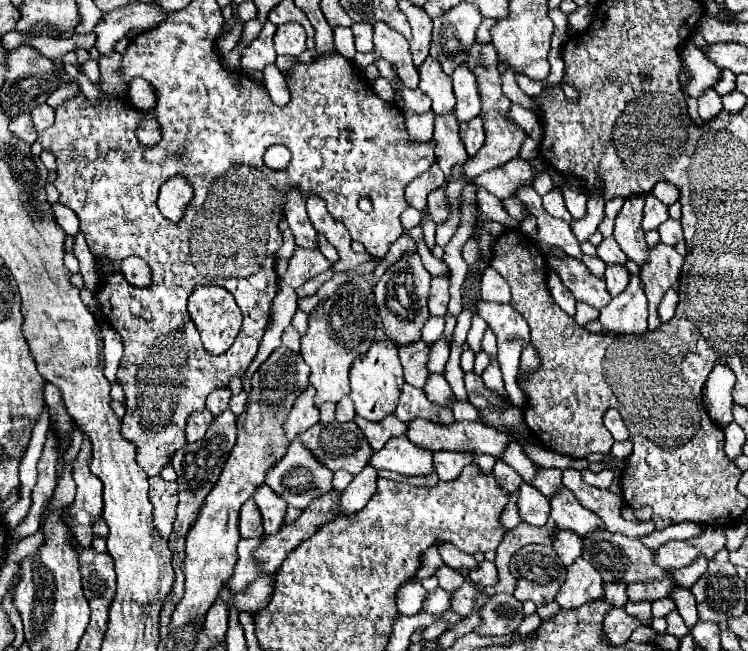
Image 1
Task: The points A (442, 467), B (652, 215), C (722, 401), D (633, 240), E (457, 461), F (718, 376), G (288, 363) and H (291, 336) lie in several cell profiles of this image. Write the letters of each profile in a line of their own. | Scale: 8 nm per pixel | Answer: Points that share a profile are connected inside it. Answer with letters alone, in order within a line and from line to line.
A E
B
C F
D
G
H

